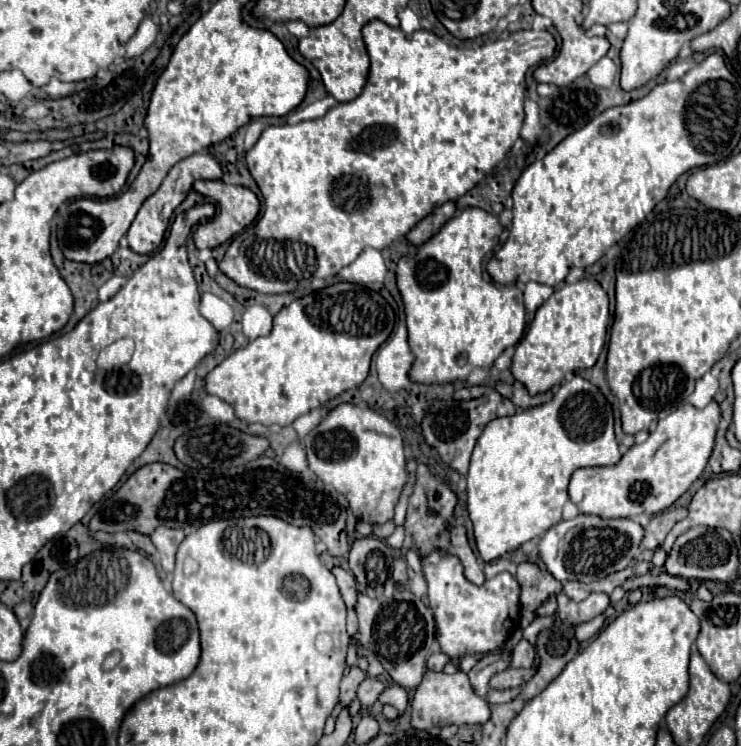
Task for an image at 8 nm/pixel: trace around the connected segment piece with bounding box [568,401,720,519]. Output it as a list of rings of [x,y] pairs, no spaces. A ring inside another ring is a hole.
[[[686,401],[670,413],[660,413],[656,429],[650,433],[648,441],[628,449],[620,463],[612,467],[576,469],[568,487],[570,501],[578,505],[582,513],[602,519],[660,513],[686,493],[686,489],[702,475],[714,449],[718,423],[720,407],[716,401],[708,403],[704,409],[692,407],[692,403]],[[632,487],[634,499],[630,497]]]

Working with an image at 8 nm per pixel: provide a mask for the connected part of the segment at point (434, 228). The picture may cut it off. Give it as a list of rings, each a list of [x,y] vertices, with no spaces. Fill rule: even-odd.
[[[444,203],[440,207],[436,207],[426,219],[422,219],[410,233],[408,233],[408,241],[412,245],[422,245],[424,241],[428,241],[432,235],[436,235],[440,231],[440,227],[454,215],[454,203]]]

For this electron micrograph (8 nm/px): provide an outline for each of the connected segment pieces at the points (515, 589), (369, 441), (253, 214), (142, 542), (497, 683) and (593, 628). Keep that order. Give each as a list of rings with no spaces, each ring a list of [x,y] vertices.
[[[438,553],[422,559],[422,569],[428,583],[430,609],[438,625],[440,649],[452,657],[462,659],[472,653],[486,653],[506,643],[510,633],[518,627],[520,619],[520,585],[510,573],[500,573],[484,585],[472,585],[464,577],[460,559],[452,553]]]
[[[342,403],[334,407],[326,419],[310,433],[304,437],[304,449],[308,455],[310,469],[328,485],[334,485],[344,497],[348,499],[348,505],[356,519],[378,525],[386,523],[394,517],[394,507],[400,499],[400,493],[408,481],[408,471],[406,471],[406,457],[404,457],[404,443],[398,427],[390,423],[384,415],[376,413],[370,407],[358,407],[352,403]]]
[[[196,181],[194,189],[206,197],[212,197],[220,205],[220,215],[216,215],[208,223],[200,224],[193,233],[194,244],[198,249],[216,249],[218,245],[226,243],[230,237],[234,237],[238,231],[244,231],[248,225],[252,225],[260,213],[258,197],[246,187],[226,185],[224,181]]]
[[[128,531],[128,537],[132,539],[132,543],[136,547],[140,547],[142,551],[146,551],[148,555],[154,555],[156,553],[156,547],[152,545],[152,541],[150,541],[148,535],[142,535],[142,533],[136,533],[136,531]]]
[[[508,667],[502,673],[496,673],[490,681],[492,689],[512,689],[512,687],[520,687],[526,683],[526,671],[524,669],[512,669]]]
[[[598,615],[598,617],[594,617],[592,621],[586,621],[586,623],[576,625],[576,627],[574,627],[574,639],[580,641],[580,643],[592,639],[592,637],[598,633],[598,629],[604,625],[604,621],[606,621],[604,615]]]

